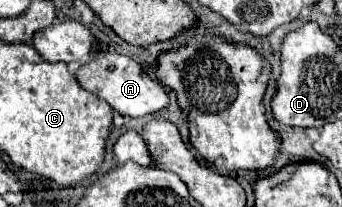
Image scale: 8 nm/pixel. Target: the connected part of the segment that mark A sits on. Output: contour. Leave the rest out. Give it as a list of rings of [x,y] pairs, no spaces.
[[[98,53],[98,57],[90,61],[90,65],[82,65],[76,71],[76,79],[86,91],[92,91],[94,95],[102,97],[120,115],[140,117],[156,113],[168,105],[168,91],[158,81],[150,79],[138,61],[120,53]]]

